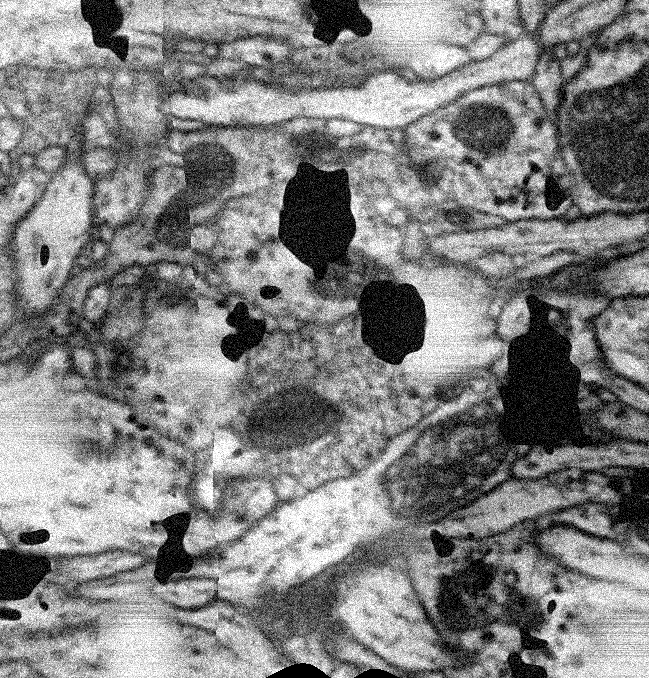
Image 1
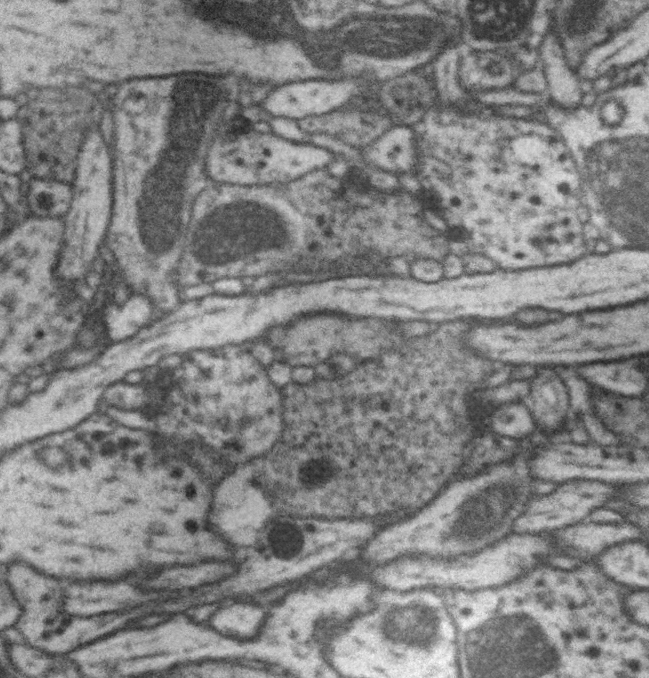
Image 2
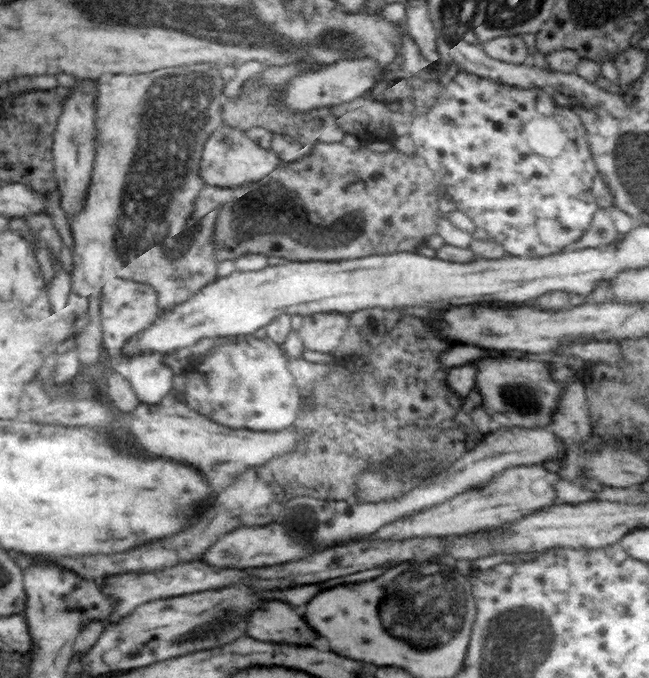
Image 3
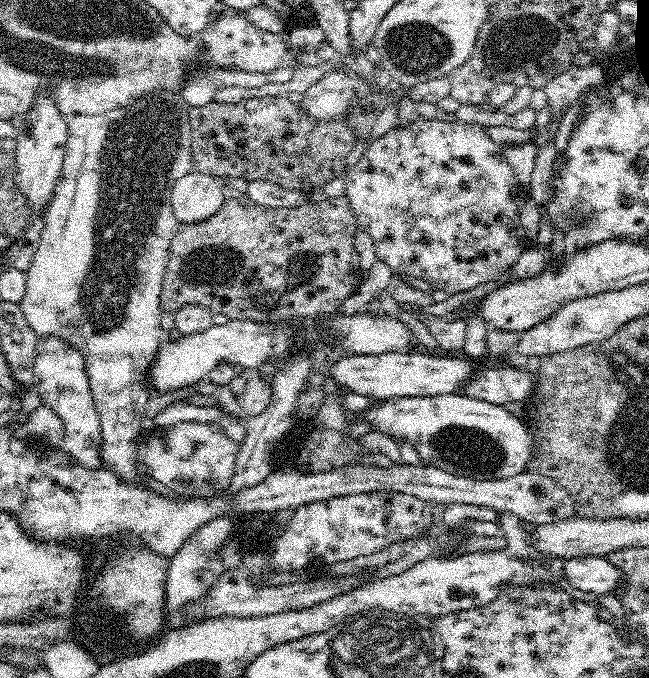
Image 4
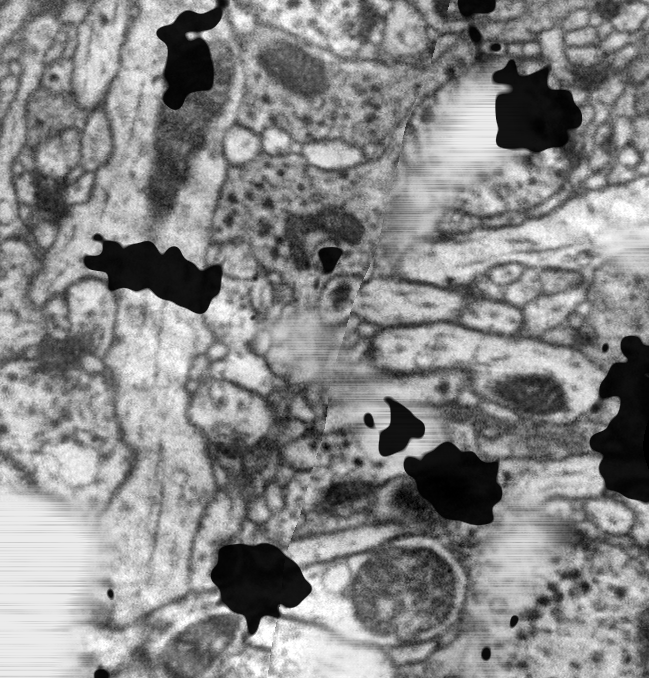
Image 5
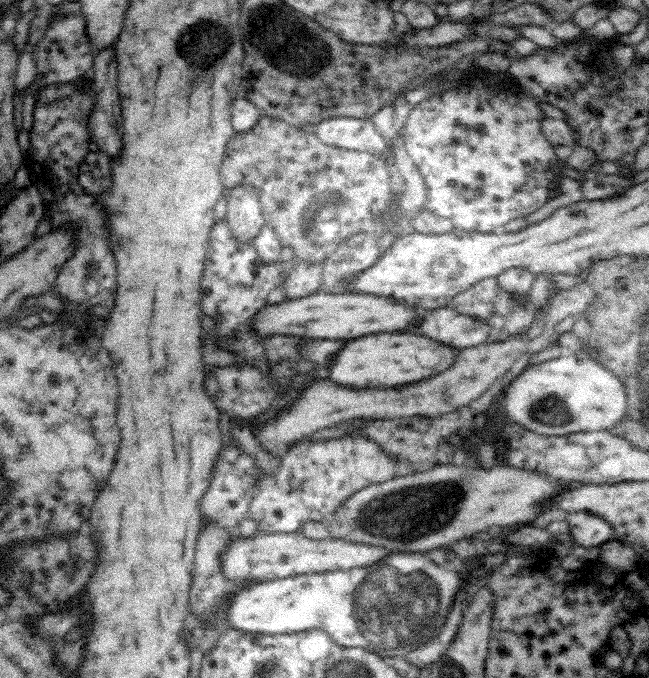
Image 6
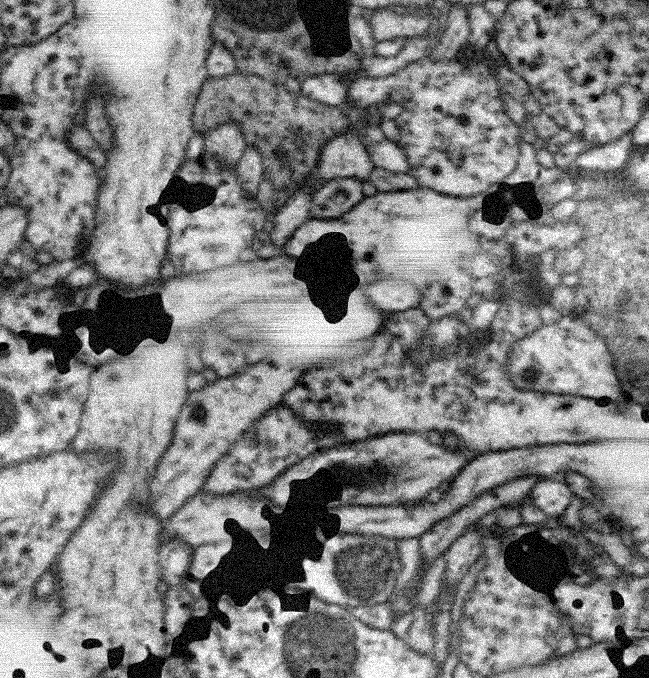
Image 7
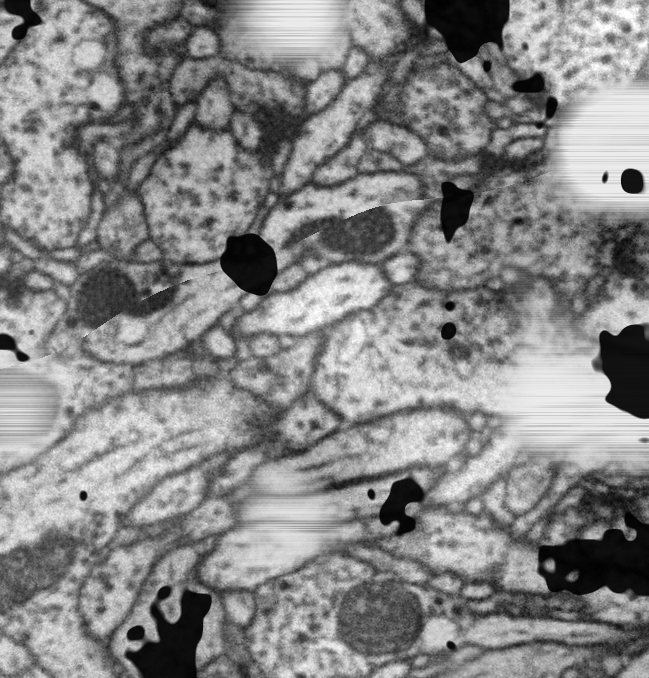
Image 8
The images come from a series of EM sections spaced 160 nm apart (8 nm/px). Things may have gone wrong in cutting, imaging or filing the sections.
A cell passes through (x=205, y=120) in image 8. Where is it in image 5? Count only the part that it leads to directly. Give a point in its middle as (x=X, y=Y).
(x=236, y=260)

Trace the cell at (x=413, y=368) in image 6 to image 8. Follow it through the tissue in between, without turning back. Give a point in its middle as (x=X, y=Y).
(x=324, y=300)

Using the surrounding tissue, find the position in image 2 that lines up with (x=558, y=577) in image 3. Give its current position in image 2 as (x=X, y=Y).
(x=540, y=587)

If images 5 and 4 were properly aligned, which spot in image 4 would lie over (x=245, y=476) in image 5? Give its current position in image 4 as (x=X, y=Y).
(x=217, y=516)

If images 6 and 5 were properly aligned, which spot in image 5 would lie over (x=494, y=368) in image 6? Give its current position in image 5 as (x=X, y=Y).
(x=499, y=351)

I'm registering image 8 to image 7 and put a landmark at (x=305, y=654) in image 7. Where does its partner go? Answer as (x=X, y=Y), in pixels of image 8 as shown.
(x=366, y=630)

